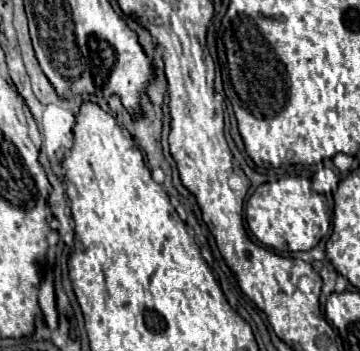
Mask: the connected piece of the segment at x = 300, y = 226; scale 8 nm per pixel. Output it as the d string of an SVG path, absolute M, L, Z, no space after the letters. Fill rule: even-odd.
M288 177L256 187L246 203L246 221L260 243L276 251L308 251L330 229L328 201L312 189L306 177Z

